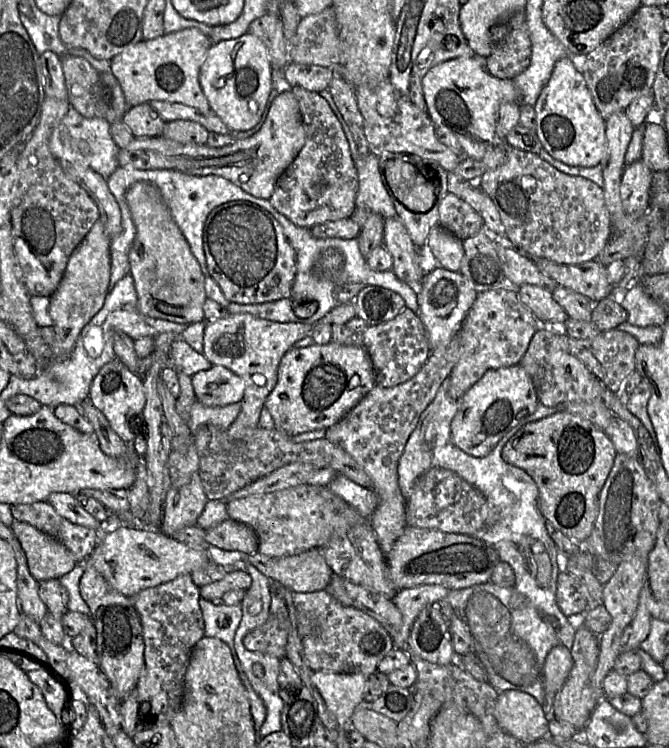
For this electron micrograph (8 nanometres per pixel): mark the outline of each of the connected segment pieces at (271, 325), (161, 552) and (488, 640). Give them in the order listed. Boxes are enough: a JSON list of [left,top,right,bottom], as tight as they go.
[[203,302,356,439],[87,525,209,597],[447,582,559,706]]

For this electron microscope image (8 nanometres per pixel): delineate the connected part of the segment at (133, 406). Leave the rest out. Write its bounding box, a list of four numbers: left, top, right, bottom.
[88,359,146,445]

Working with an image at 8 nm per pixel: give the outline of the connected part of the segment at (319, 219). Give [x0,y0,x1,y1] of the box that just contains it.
[269,87,358,229]

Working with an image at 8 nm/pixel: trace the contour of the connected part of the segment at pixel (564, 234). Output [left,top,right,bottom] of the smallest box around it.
[475,145,612,265]

